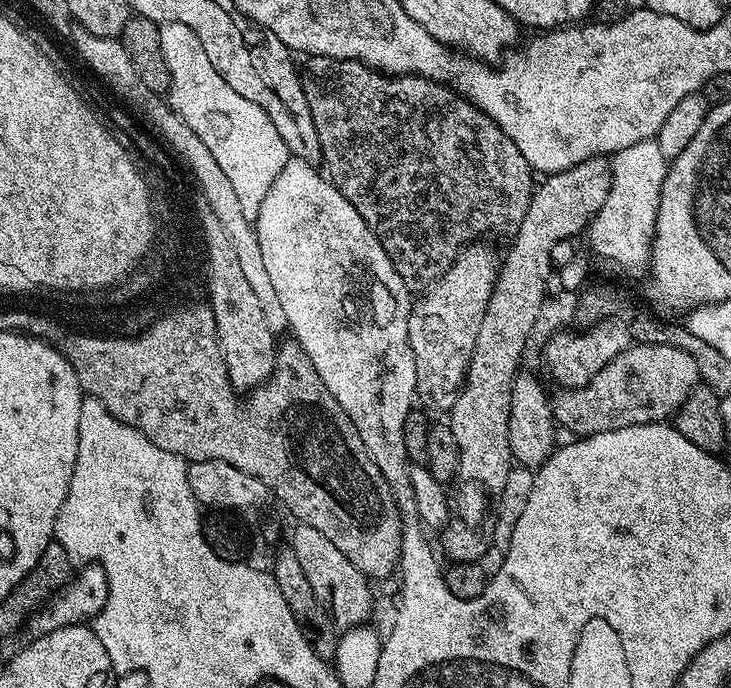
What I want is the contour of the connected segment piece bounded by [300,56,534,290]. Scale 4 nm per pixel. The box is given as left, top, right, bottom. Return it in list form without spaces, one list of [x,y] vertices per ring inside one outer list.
[[[308,56],[305,61],[304,68],[302,64],[300,80],[306,102],[310,104],[314,130],[321,143],[322,164],[326,169],[326,175],[333,186],[344,195],[346,202],[350,202],[350,206],[354,206],[354,210],[362,214],[366,226],[374,230],[374,234],[382,242],[382,250],[386,250],[390,262],[394,262],[394,270],[398,270],[402,282],[406,282],[410,290],[427,289],[456,261],[456,255],[460,253],[461,248],[473,243],[477,238],[487,237],[484,236],[487,232],[505,238],[519,232],[522,218],[526,218],[526,206],[530,206],[530,198],[534,191],[534,173],[526,158],[522,158],[522,150],[518,150],[518,146],[514,146],[514,142],[506,138],[502,129],[480,107],[465,96],[459,96],[448,85],[440,84],[437,80],[427,80],[425,76],[390,76],[379,70],[367,68],[357,60],[329,56]]]

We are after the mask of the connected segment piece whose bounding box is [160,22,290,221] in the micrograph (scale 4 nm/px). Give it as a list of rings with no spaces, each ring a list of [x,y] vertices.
[[[170,22],[160,25],[160,37],[162,38],[162,58],[166,58],[166,66],[170,70],[170,86],[166,93],[166,99],[172,105],[173,110],[206,142],[210,154],[214,154],[214,162],[222,166],[222,174],[230,178],[230,186],[234,186],[234,194],[238,194],[238,203],[246,214],[246,218],[255,221],[256,212],[262,206],[262,198],[266,198],[266,190],[274,186],[274,178],[282,174],[282,166],[290,159],[289,148],[282,138],[282,134],[275,129],[274,122],[267,116],[266,110],[255,105],[247,98],[242,98],[238,90],[233,90],[226,78],[214,70],[210,58],[206,58],[206,50],[202,50],[202,42],[198,42],[198,34],[190,30],[182,22]]]

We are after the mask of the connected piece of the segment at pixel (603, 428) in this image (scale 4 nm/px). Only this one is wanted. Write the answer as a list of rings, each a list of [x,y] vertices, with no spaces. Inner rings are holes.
[[[637,344],[622,350],[586,386],[560,388],[552,400],[552,415],[557,425],[573,437],[593,436],[626,426],[655,424],[675,417],[682,402],[701,383],[694,358],[678,346]]]

